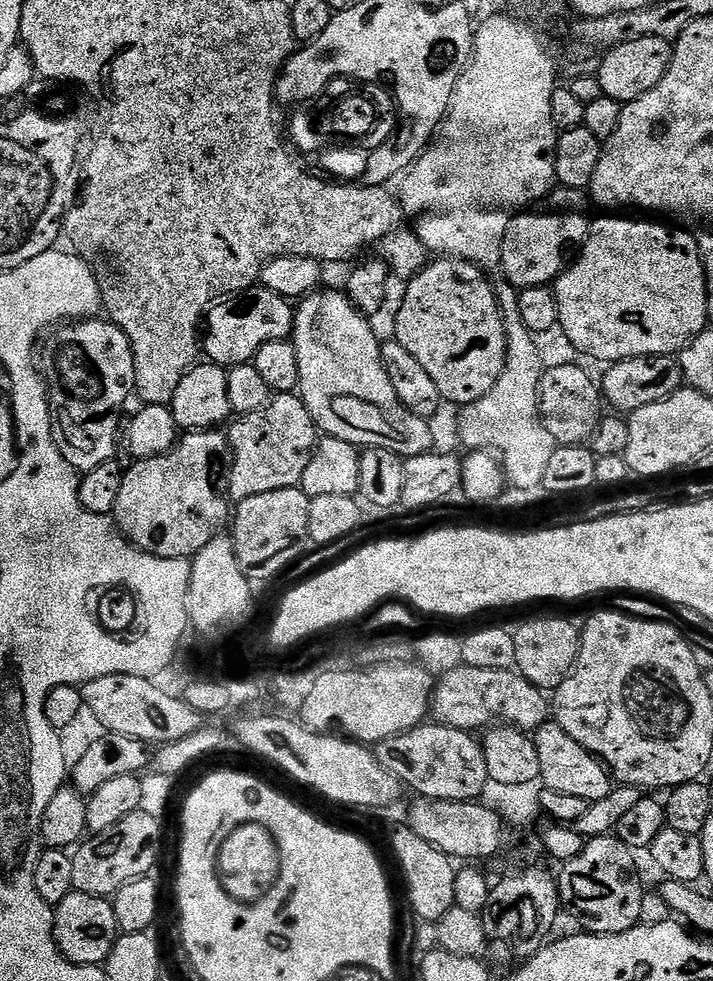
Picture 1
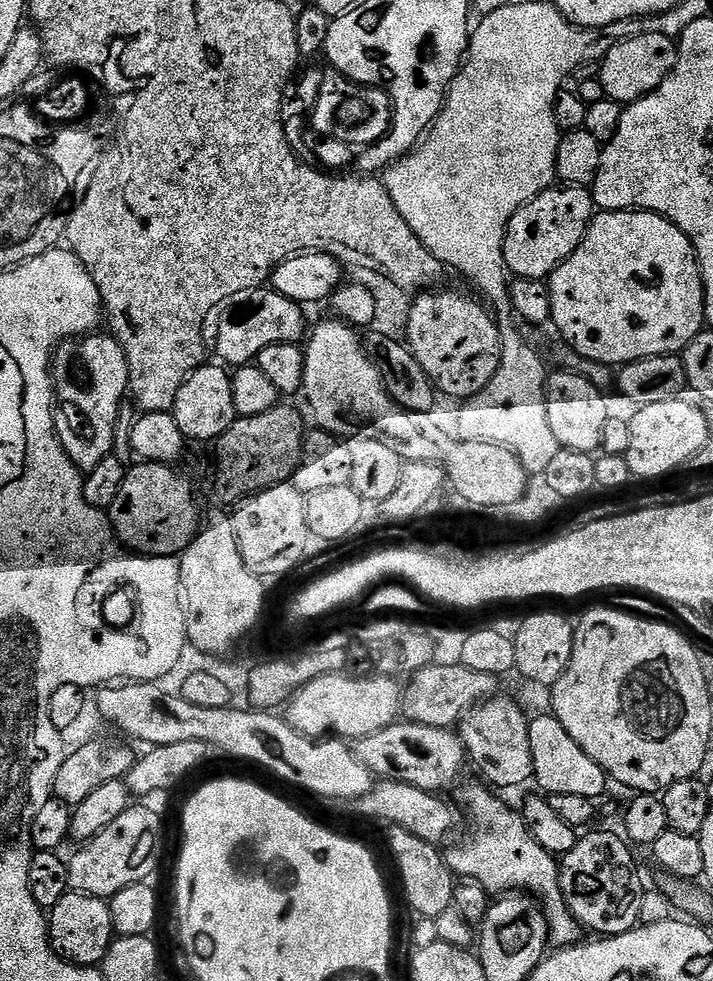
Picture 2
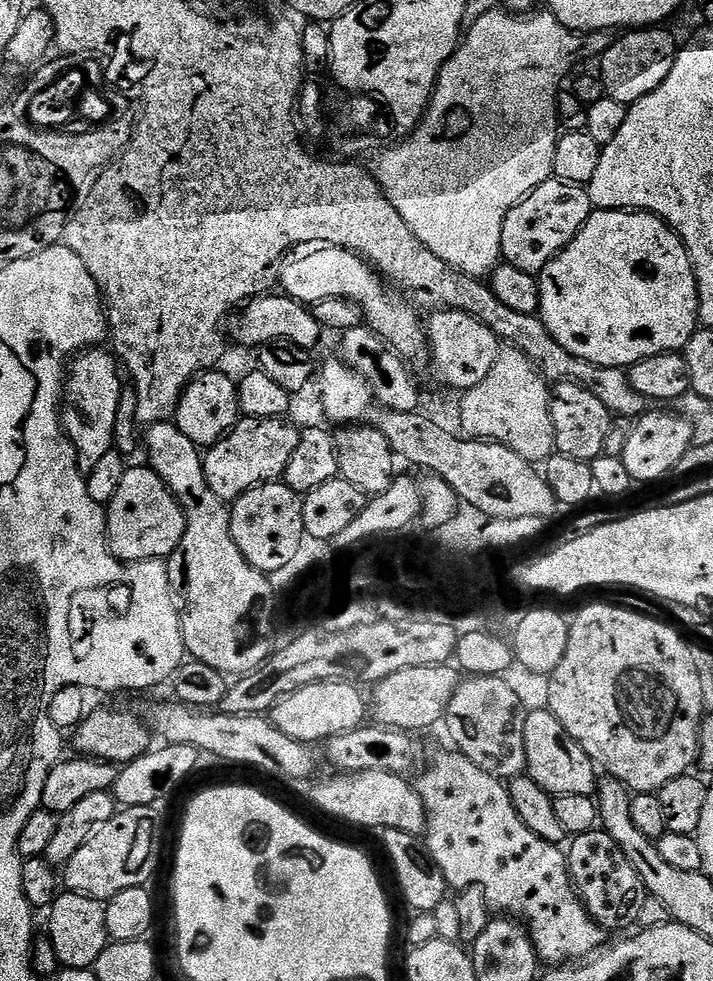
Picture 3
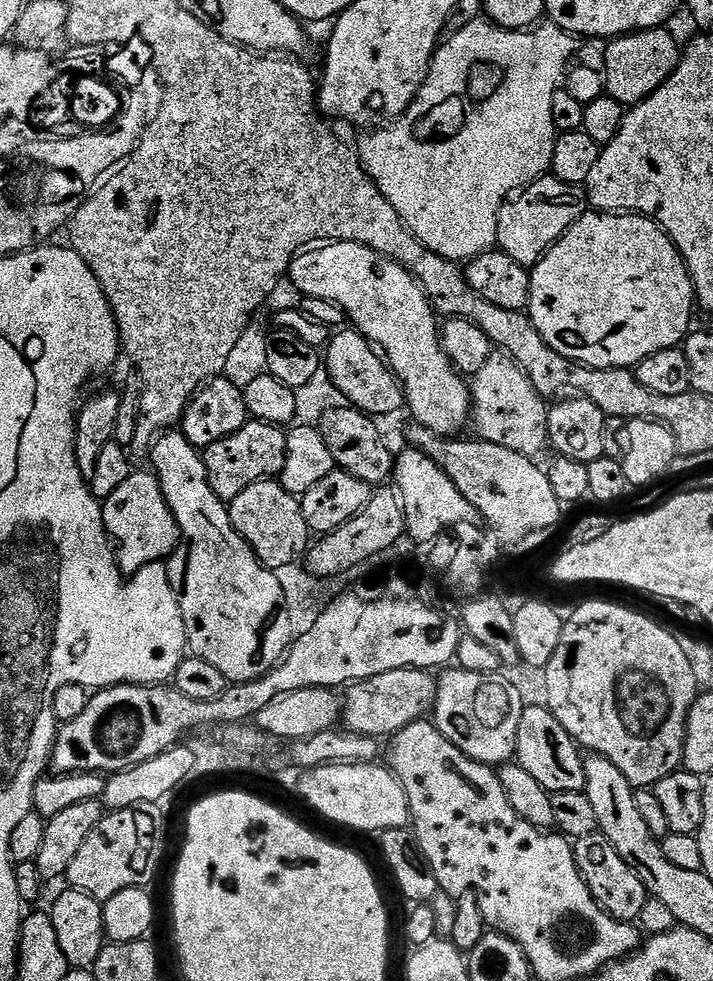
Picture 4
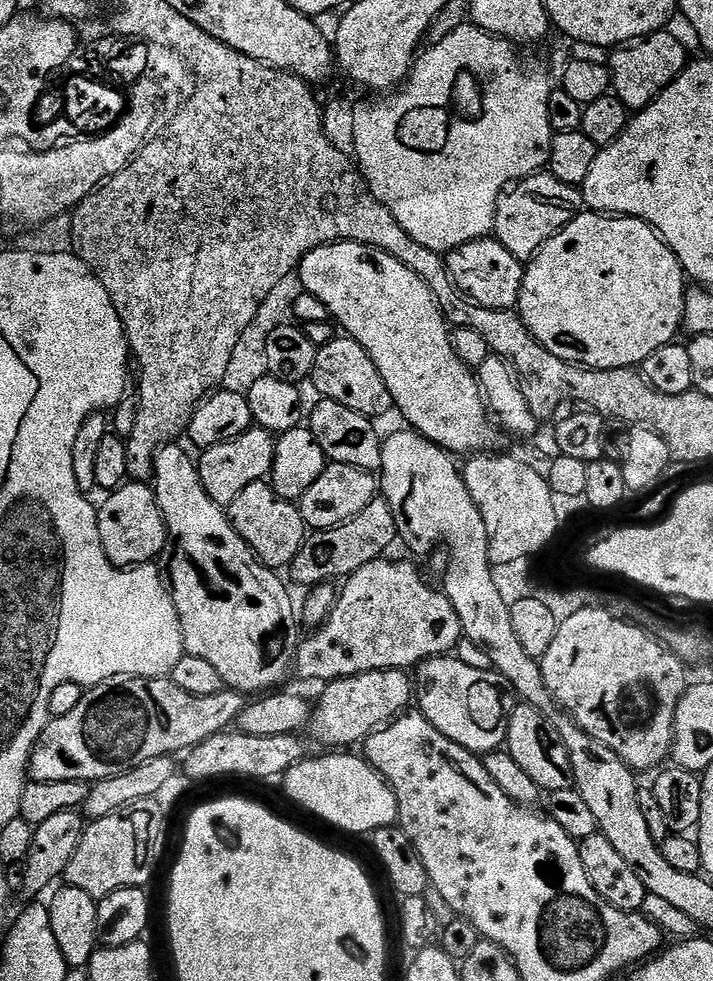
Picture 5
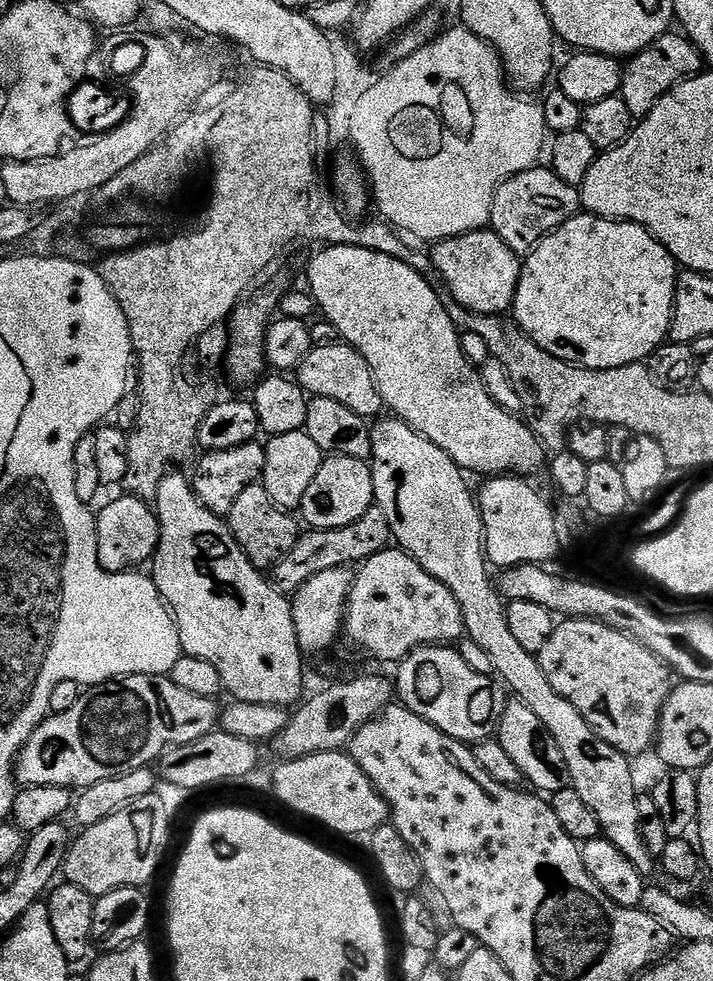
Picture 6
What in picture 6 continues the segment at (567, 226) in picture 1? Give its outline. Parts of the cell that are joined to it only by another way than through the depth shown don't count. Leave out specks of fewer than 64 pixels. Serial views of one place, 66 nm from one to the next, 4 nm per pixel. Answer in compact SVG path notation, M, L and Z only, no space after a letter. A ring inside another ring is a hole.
M537 166L526 170L525 172L517 172L506 182L502 182L498 186L498 190L494 194L494 206L492 207L491 231L498 234L498 238L502 238L502 242L506 242L506 246L510 246L510 250L514 250L516 255L523 258L544 239L548 233L556 228L561 228L571 216L577 215L581 211L580 189L577 185L562 182L562 178L558 178L558 174L552 171L548 166Z

